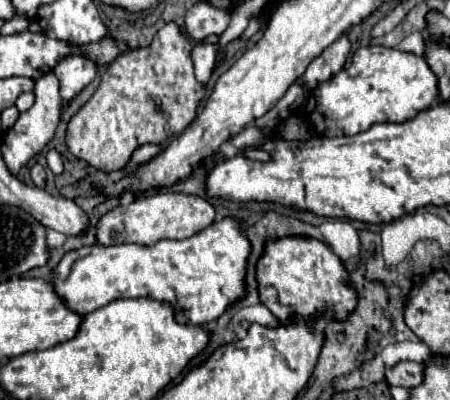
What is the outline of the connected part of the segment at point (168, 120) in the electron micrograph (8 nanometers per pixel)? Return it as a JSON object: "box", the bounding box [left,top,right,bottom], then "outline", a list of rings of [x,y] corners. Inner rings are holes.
{"box":[65,21,207,173],"outline":[[[171,21],[155,33],[149,47],[125,51],[107,67],[107,71],[101,77],[101,85],[95,89],[91,99],[71,117],[67,125],[65,133],[67,149],[77,159],[83,159],[95,169],[101,169],[105,173],[123,169],[137,147],[145,143],[165,143],[171,135],[181,133],[195,119],[205,89],[207,85],[199,83],[193,75],[191,41],[181,33],[179,25]]]}

